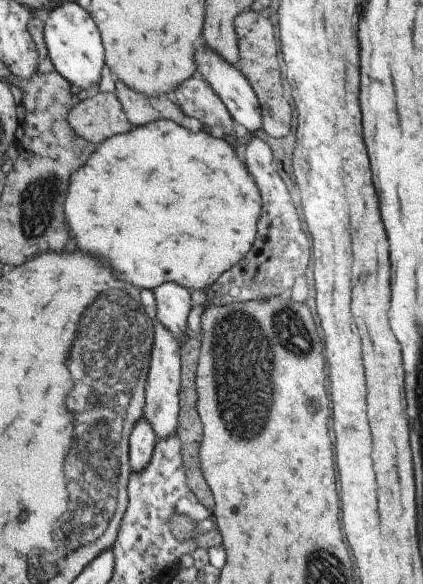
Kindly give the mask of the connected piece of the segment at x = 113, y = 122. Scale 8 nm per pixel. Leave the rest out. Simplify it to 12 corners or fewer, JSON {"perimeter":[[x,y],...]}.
{"perimeter":[[116,91],[80,102],[69,122],[97,145],[134,128]]}

